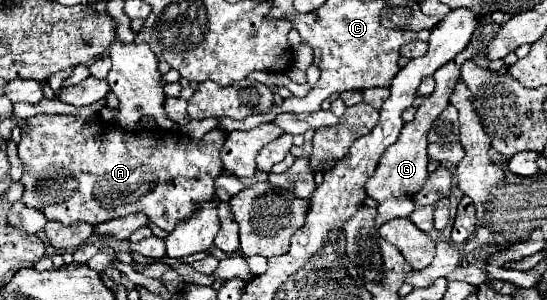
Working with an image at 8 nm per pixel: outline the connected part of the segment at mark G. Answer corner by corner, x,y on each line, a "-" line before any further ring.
471,41
455,59
451,59
449,63
445,63
441,69
435,71
435,91
421,99
417,105
417,115
411,123
405,123
403,129
401,129
401,135
399,139
395,141
395,145
391,145
387,149
387,153
383,153
383,157
379,159
379,165
375,169
375,173
369,177
367,185
365,185
365,191
371,199
377,201
377,217
375,217
375,229
379,229
383,223
391,221
391,219
397,219
397,217
409,217
413,213
413,201
411,197
415,193
419,193
419,189
423,189
425,181
427,181
427,163
429,163
429,157
427,157
427,133
433,125
433,121
439,117
439,113
449,105
449,97
453,93
453,87
455,83
459,81
459,69
463,65
463,61
471,59
473,55
477,55
487,43
485,41

